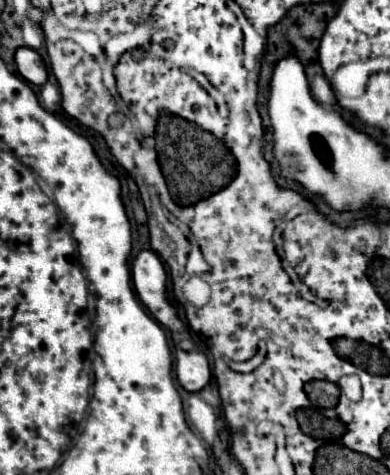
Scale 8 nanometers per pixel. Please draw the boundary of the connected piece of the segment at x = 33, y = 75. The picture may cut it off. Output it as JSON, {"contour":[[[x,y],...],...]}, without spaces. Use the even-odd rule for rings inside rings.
{"contour":[[[18,48],[16,50],[16,66],[22,78],[30,84],[46,84],[48,80],[48,70],[40,54],[32,48]]]}

